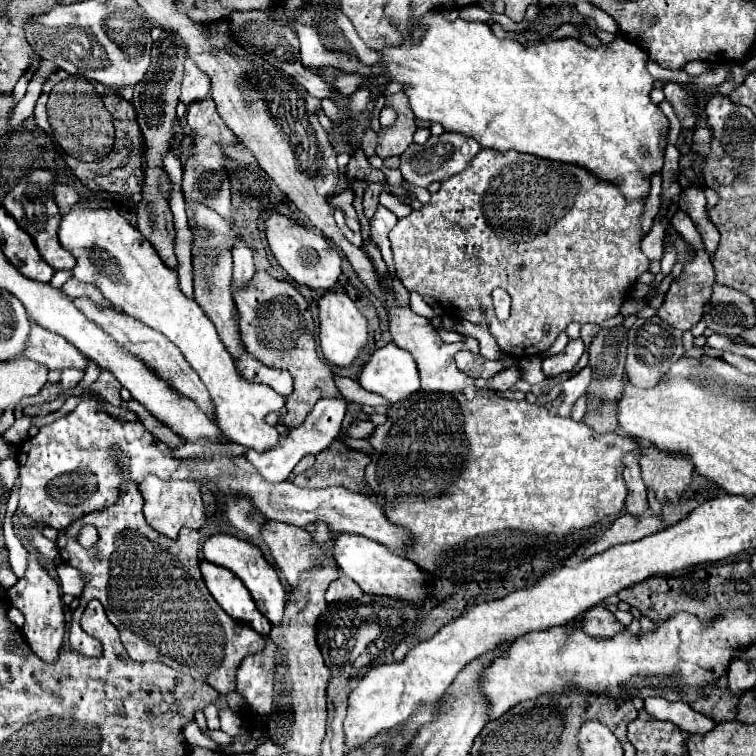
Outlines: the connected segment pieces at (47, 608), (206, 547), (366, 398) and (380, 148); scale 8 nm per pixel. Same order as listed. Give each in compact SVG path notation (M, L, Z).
M29 554L29 566L25 572L25 578L21 578L13 588L7 590L7 598L11 606L19 608L25 616L23 634L31 646L31 650L47 664L53 664L61 652L63 636L65 636L65 616L63 616L63 604L61 604L61 592L59 584L47 574L47 570L41 566L37 554Z
M213 534L203 542L203 558L207 562L223 566L223 568L231 570L235 576L239 576L241 582L251 592L257 608L261 610L263 616L269 618L271 624L277 624L281 620L283 606L285 606L285 600L287 600L287 592L285 592L285 588L279 580L277 570L263 558L263 552L255 544L241 540L237 536L231 536L231 534Z
M335 374L335 384L339 386L339 392L349 400L349 402L357 402L357 404L367 404L367 406L387 406L389 402L383 400L383 396L371 394L367 390L363 390L355 380L345 378Z
M397 92L393 96L387 96L385 104L397 112L397 120L389 128L379 130L379 140L377 140L375 152L381 158L399 156L413 142L413 134L417 130L415 114L411 114L409 98L405 92Z

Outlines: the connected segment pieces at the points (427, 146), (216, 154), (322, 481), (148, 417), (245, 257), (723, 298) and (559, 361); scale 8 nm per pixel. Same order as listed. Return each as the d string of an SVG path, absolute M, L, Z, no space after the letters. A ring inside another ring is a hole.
M443 132L441 136L431 136L425 144L411 144L401 156L401 164L399 170L405 178L405 182L419 186L419 188L427 188L433 182L443 182L447 178L451 178L453 174L459 174L465 170L467 162L471 162L471 158L479 152L479 144L473 138L465 138L459 136L455 132Z
M211 98L193 102L189 106L187 112L187 122L189 126L195 130L193 134L193 154L185 164L183 170L183 190L187 194L189 200L195 202L203 202L205 206L211 206L211 210L219 212L223 218L231 220L231 194L229 194L229 178L227 172L223 170L223 144L231 144L237 142L235 134L231 134L231 130L227 130L227 126L221 122L217 110L215 110L215 102Z
M335 440L327 450L317 454L315 464L293 478L293 484L299 488L327 488L327 486L343 486L349 490L369 488L365 482L365 466L369 462L369 454L349 450Z
M129 400L129 402L121 402L121 406L123 408L127 408L127 410L131 410L131 412L135 412L137 414L137 418L141 420L141 424L157 438L157 440L161 440L161 442L165 442L167 446L171 446L171 448L179 448L181 444L183 444L183 440L169 428L169 426L165 426L163 422L159 422L143 404L139 404L137 400Z
M241 240L235 244L233 250L233 278L231 278L231 288L245 288L249 280L255 274L255 264L253 264L253 254L249 246Z
M715 282L703 320L707 322L707 328L717 334L739 336L743 330L755 324L755 306L745 294Z
M577 338L577 340L571 340L563 352L551 356L549 360L543 360L543 372L545 376L559 376L563 372L569 372L573 370L573 366L579 362L581 354L585 352L585 346L583 346L583 340Z

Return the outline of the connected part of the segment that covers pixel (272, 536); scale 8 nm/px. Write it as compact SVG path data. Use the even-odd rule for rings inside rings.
M267 520L261 526L261 536L269 544L277 568L285 574L287 582L295 586L301 572L311 570L319 556L319 546L303 528Z

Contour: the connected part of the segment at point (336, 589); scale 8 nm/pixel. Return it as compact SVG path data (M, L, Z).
M341 576L335 582L331 582L331 586L327 588L327 602L347 602L347 600L359 600L363 596L363 590L359 590L359 586L355 586L355 582L351 582L351 578Z

